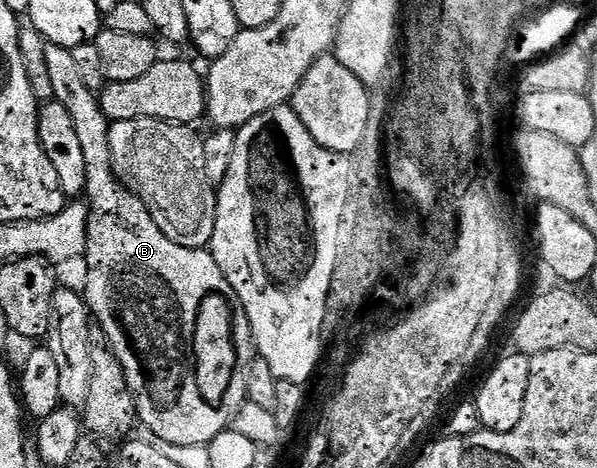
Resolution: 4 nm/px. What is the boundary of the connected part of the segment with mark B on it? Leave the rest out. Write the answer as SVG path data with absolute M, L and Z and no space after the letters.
M47 44L44 50L44 59L48 61L48 78L52 82L54 100L62 104L64 110L68 110L68 114L72 114L72 123L76 126L76 134L80 137L80 147L84 150L84 166L86 167L86 190L84 196L88 201L88 211L86 213L86 254L84 257L84 263L86 263L84 299L89 307L90 315L96 321L97 327L98 324L102 327L103 332L106 334L106 337L104 337L105 343L116 354L116 358L120 358L120 366L124 366L124 374L128 378L128 386L132 390L134 401L138 407L138 419L141 427L144 426L143 429L146 432L156 434L156 438L164 438L164 442L172 442L172 446L200 446L201 444L209 446L217 435L233 425L234 413L244 403L244 396L241 391L240 393L232 393L233 391L231 391L229 394L226 392L211 394L208 391L208 385L199 381L197 378L197 366L199 365L198 344L195 343L196 334L193 330L197 324L196 313L202 312L203 297L212 296L215 293L231 297L233 292L230 288L230 283L224 278L220 266L216 266L216 258L210 251L206 248L176 246L176 242L172 242L172 238L168 238L168 234L164 234L164 230L160 230L160 226L156 226L148 206L144 206L142 199L136 193L130 191L129 188L124 187L122 181L118 179L112 166L112 150L110 149L111 121L106 119L95 89L84 86L84 78L80 78L80 66L76 66L76 58L73 51L64 46Z

